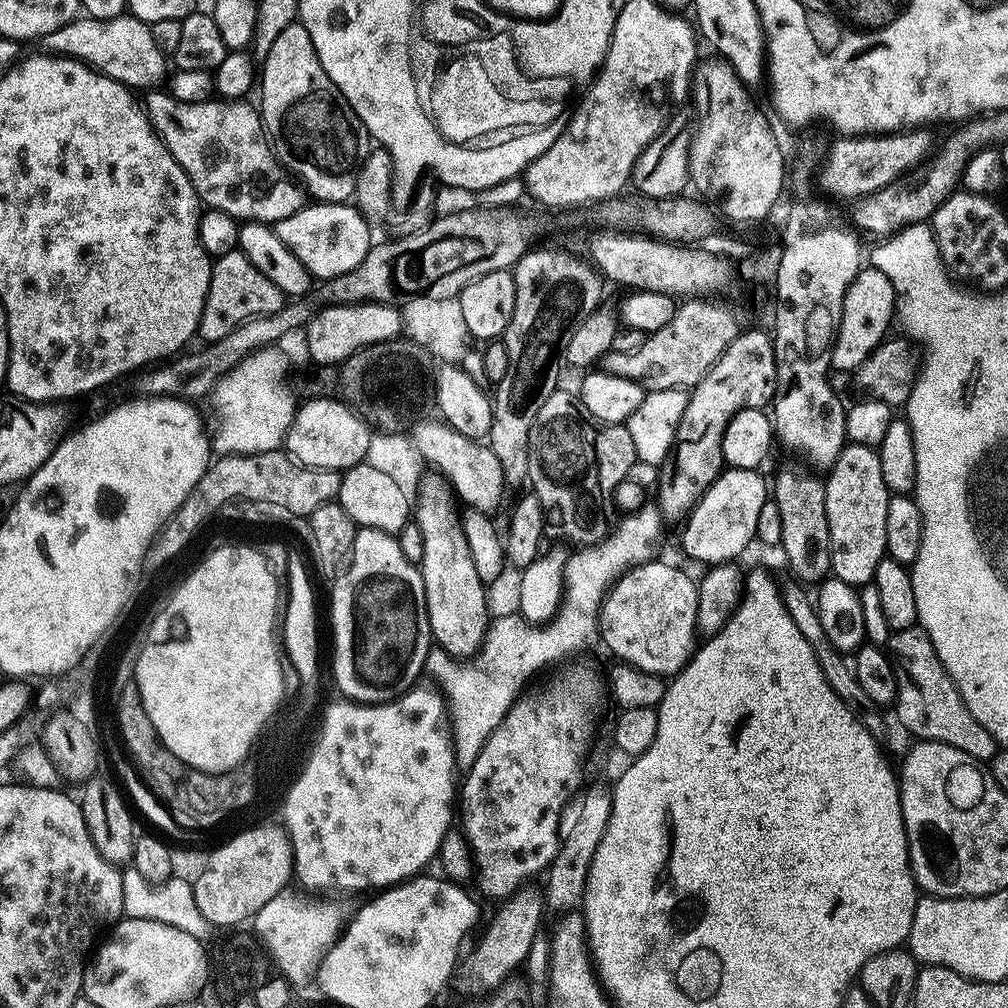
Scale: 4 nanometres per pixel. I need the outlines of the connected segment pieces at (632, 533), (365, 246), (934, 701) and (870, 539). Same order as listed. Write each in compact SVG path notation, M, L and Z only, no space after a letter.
M652 500L645 501L636 512L625 515L616 528L605 536L599 544L581 547L578 553L571 553L565 568L565 594L561 605L568 612L600 612L608 589L615 584L616 579L631 568L647 564L657 552L660 542L660 530L664 522L663 512Z
M312 202L290 214L290 218L276 221L274 227L278 238L286 242L308 273L317 281L327 282L352 272L366 258L374 237L368 233L368 224L364 220L368 221L365 213L351 203Z
M919 626L895 629L888 637L886 651L896 672L894 709L901 726L913 732L917 741L942 742L970 754L970 758L991 762L998 751L996 739L977 722L974 714L970 714L956 683L942 666L928 633Z
M845 443L827 472L824 493L832 543L831 575L851 586L873 583L878 562L886 558L886 506L890 495L886 482L882 482L880 453L864 444Z

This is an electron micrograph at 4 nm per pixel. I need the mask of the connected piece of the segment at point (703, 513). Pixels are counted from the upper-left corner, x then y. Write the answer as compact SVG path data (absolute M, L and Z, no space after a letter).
M728 468L721 471L719 478L702 494L702 498L692 507L683 521L684 533L680 536L680 548L692 560L703 566L715 566L735 561L746 548L746 544L756 539L758 514L762 510L762 502L770 499L770 484L760 477L761 473L754 468Z

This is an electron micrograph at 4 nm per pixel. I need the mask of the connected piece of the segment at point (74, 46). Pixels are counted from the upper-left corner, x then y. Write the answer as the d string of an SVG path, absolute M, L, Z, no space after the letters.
M125 14L113 20L75 18L62 26L61 29L46 34L42 39L42 45L44 45L43 51L45 53L57 56L70 56L74 60L80 60L83 64L88 65L89 68L103 72L110 79L116 80L120 84L126 84L132 90L137 90L136 88L140 88L139 90L152 90L159 85L156 83L160 79L162 79L161 81L165 79L164 60L166 60L166 54L162 50L158 50L158 46L155 45L151 27L131 14Z

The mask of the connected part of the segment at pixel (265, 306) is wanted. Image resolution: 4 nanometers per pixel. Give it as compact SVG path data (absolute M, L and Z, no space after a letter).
M234 251L225 256L215 257L210 274L210 286L206 294L206 302L202 310L202 318L198 329L201 341L211 342L218 338L226 338L230 330L237 328L242 321L253 316L269 316L286 307L284 293L262 274L241 252Z

